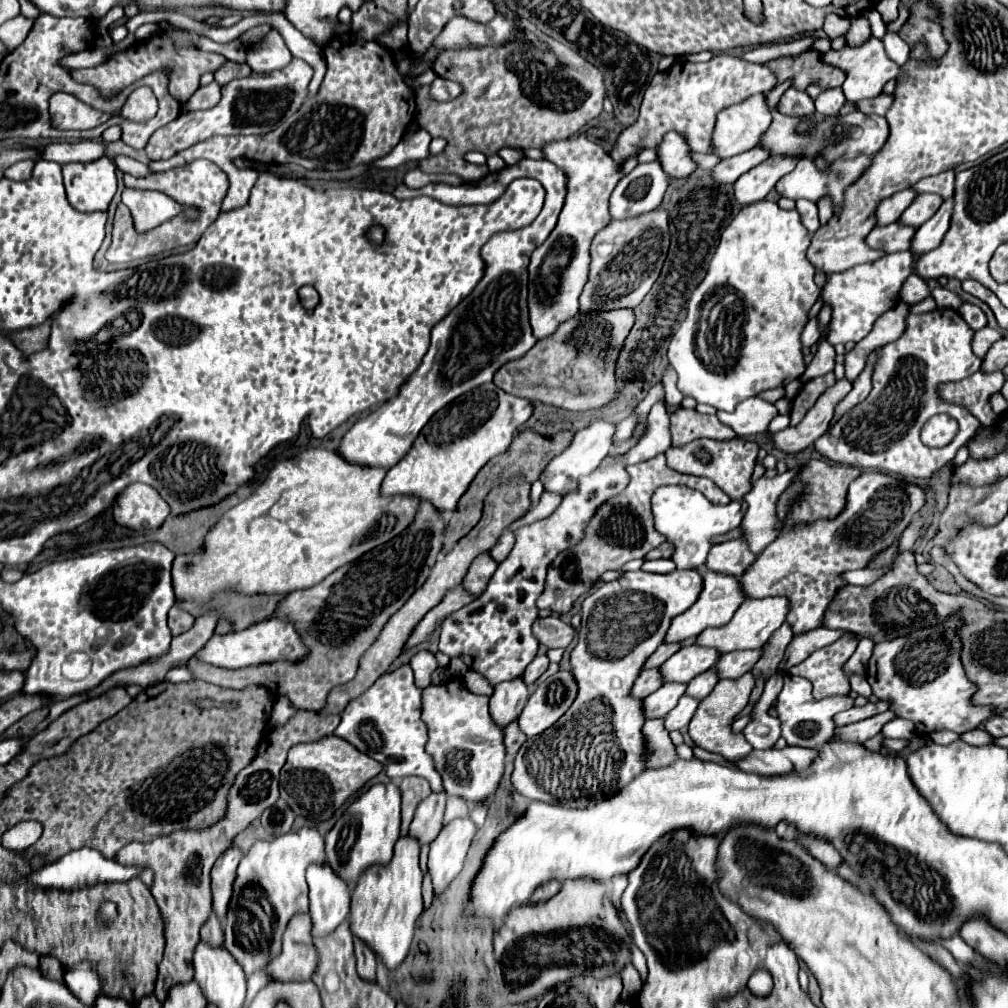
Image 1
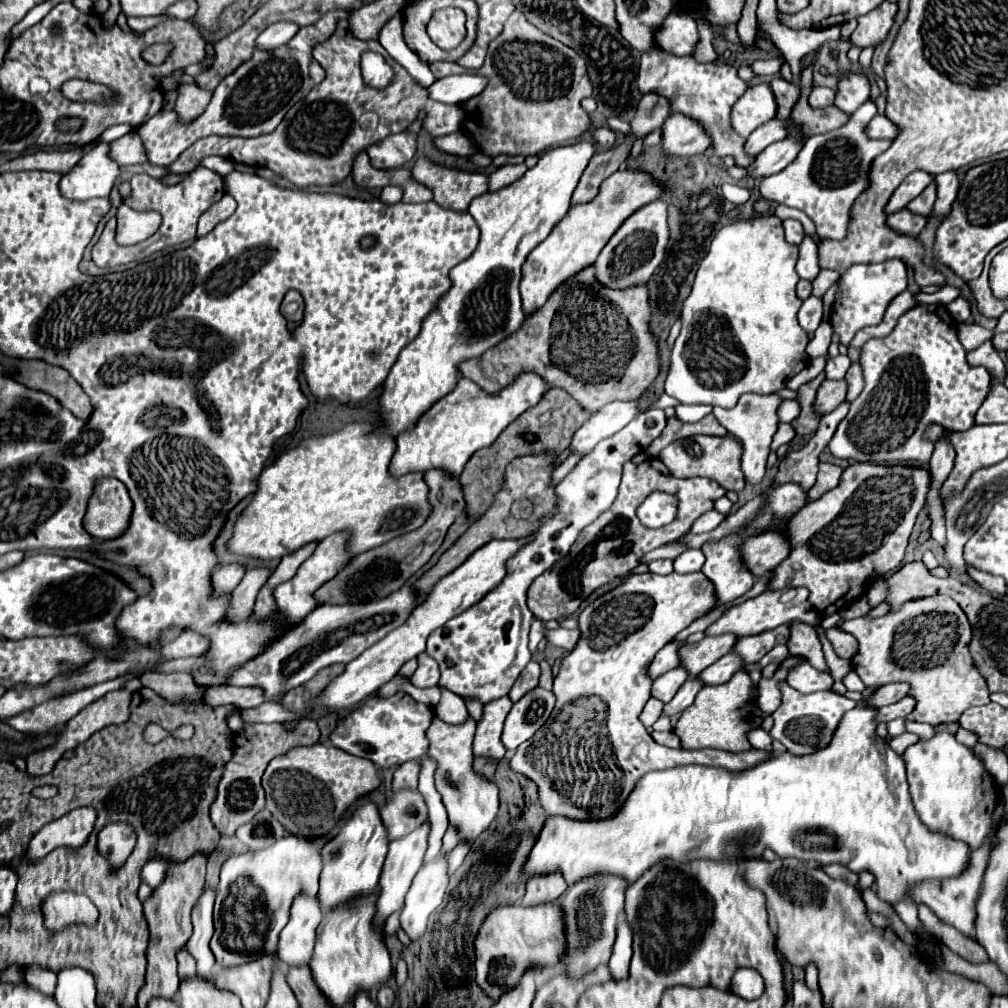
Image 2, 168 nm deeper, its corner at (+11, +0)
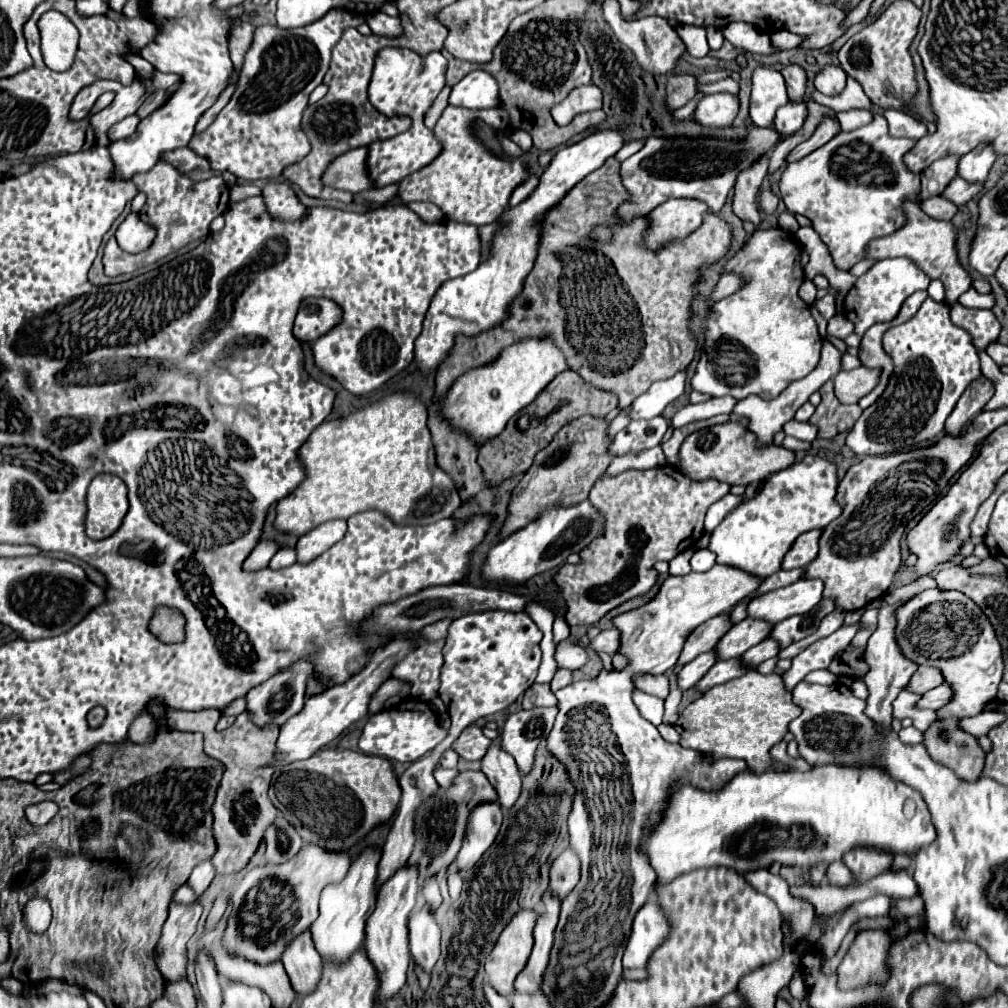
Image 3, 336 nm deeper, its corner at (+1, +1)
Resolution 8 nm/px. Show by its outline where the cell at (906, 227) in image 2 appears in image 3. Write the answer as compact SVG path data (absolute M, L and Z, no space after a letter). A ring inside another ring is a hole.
M933 196L929 200L923 200L921 208L923 208L923 212L927 212L929 216L935 216L939 220L951 220L957 212L957 206L951 200L947 200L945 196Z

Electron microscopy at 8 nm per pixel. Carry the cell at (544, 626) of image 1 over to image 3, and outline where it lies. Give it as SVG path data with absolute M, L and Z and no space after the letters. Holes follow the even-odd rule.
M615 628L603 630L603 632L599 632L597 638L591 640L591 648L593 648L593 650L599 650L599 652L615 654L615 652L619 652L619 646L621 646L619 639L620 632L617 632ZM615 646L617 646L617 648L615 648Z

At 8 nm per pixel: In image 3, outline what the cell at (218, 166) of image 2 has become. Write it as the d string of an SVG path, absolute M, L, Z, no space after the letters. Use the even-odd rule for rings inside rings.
M179 148L175 152L167 152L163 154L165 160L171 160L171 164L175 164L175 168L179 168L183 174L195 170L195 168L201 168L201 170L209 170L209 164L207 160L203 160L199 154L195 154L191 148Z

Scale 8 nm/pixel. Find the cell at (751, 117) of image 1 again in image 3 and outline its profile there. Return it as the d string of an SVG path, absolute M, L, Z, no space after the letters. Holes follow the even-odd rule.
M763 66L753 72L753 92L749 116L755 126L771 126L779 106L787 104L787 90L781 72Z

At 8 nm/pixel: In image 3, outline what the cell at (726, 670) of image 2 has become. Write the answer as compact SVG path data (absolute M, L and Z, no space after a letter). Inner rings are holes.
M767 638L767 640L763 640L761 644L749 648L749 650L743 654L743 662L745 662L747 666L759 666L761 662L765 662L765 660L777 656L779 652L781 652L779 642L773 640L773 638Z

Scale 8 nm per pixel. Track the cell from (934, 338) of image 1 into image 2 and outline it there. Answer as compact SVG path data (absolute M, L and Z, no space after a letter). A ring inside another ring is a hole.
M917 305L913 307L911 311L907 311L897 327L893 329L893 333L889 337L883 337L883 339L871 339L863 345L861 349L861 355L859 355L859 365L863 369L863 377L865 377L865 389L861 391L861 395L851 403L851 409L847 413L847 417L839 423L833 439L829 441L829 451L833 457L839 457L839 459L853 459L853 461L869 461L869 463L889 463L889 465L895 465L895 463L913 463L917 461L921 467L929 463L929 457L933 455L933 443L925 441L923 439L923 429L929 425L929 423L941 423L943 427L951 429L951 431L965 431L969 427L975 425L975 413L977 409L981 407L981 403L985 401L987 393L989 393L989 381L991 381L991 375L985 371L985 369L973 369L969 367L967 359L965 359L965 351L961 347L961 343L957 341L957 327L955 327L955 321L951 319L951 315L947 313L947 309L941 305Z

